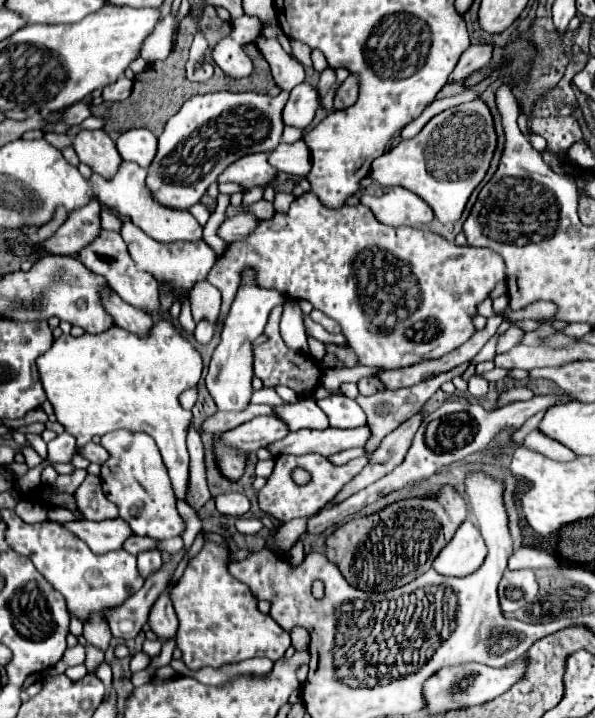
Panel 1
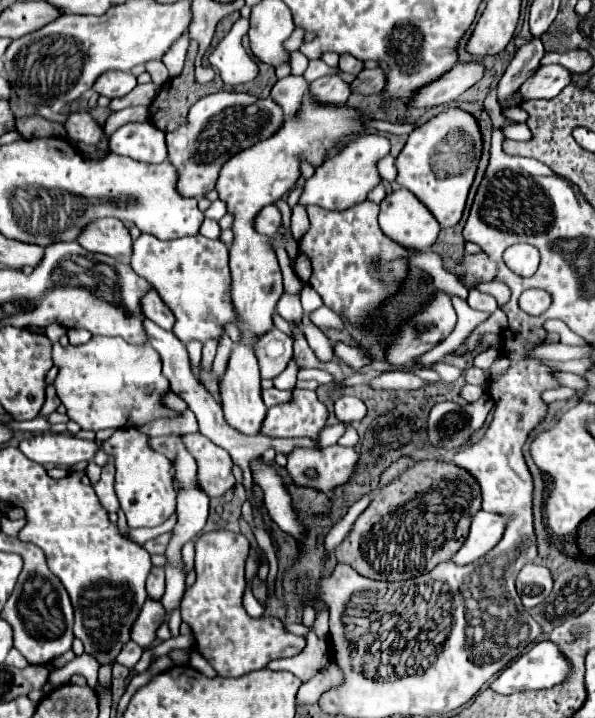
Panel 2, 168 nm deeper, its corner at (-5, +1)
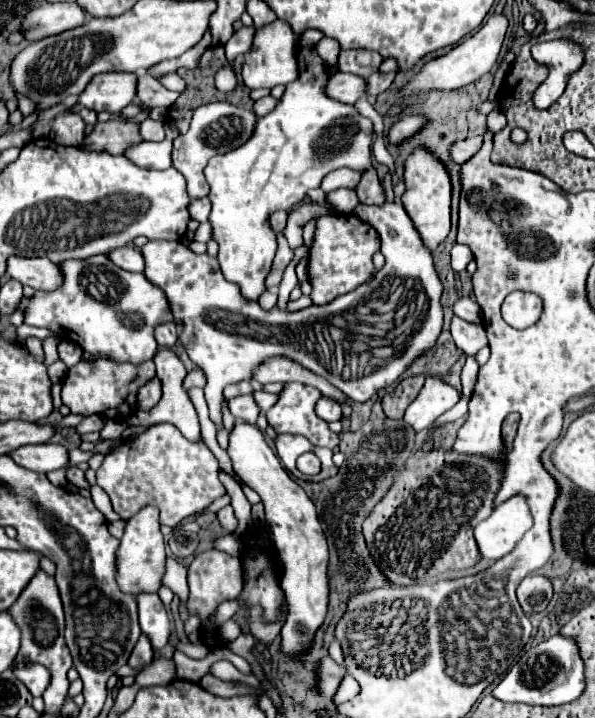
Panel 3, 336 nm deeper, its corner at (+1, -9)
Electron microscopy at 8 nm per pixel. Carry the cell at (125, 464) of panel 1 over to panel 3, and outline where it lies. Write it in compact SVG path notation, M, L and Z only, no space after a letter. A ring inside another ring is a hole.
M144 506L140 512L132 516L132 520L126 522L124 536L120 540L118 548L118 584L124 592L138 594L142 590L156 592L160 588L160 578L164 574L164 560L166 560L166 548L164 548L164 536L160 532L160 512L156 506Z

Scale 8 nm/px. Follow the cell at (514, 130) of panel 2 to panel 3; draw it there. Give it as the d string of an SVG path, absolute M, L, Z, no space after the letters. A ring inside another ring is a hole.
M474 136L474 138L466 138L466 140L456 142L452 146L454 162L456 164L464 164L466 160L470 160L482 148L482 142L484 142L484 136Z

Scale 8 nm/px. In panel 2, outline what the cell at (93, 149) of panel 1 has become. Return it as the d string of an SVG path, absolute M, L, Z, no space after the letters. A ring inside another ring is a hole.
M86 110L72 112L64 122L64 130L70 140L84 142L84 144L100 142L100 134L102 134L102 128L94 122L90 112L86 112Z

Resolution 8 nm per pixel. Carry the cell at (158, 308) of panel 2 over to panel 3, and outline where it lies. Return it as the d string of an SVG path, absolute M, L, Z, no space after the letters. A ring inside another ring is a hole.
M170 322L158 324L158 328L154 332L154 338L156 338L160 348L172 348L176 344L176 340L178 340L178 328L176 328L176 324L174 322L172 324Z

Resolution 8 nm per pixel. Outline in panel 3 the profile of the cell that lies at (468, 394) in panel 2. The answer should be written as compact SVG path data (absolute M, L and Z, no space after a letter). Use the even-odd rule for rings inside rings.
M426 378L426 384L420 390L418 398L408 406L404 420L414 430L426 430L442 412L458 404L460 398L462 394L446 382L438 378Z

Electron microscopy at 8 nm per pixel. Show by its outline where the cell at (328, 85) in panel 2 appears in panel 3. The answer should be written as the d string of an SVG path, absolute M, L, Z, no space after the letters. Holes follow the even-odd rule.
M336 72L334 76L330 76L324 88L326 96L344 104L354 104L360 96L364 96L364 90L366 90L364 78L354 74L344 74L344 72Z

